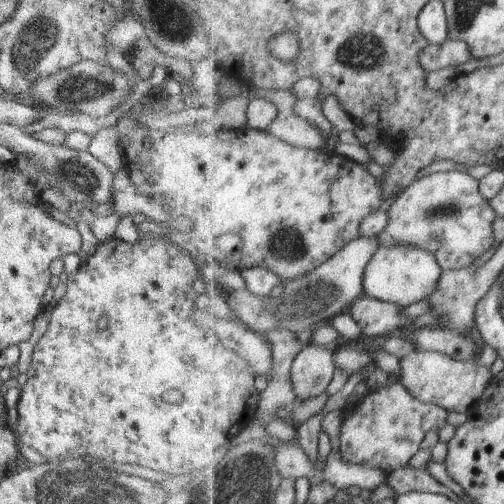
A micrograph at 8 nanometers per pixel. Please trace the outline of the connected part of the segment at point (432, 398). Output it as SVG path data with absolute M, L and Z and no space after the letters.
M406 346L400 355L399 382L414 395L415 398L426 403L436 404L449 412L468 414L482 397L487 385L494 377L491 370L479 361L458 361L440 352L421 352Z

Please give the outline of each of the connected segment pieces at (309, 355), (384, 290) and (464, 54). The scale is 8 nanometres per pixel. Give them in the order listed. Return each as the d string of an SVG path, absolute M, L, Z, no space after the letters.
M309 342L304 346L289 376L297 399L303 401L326 392L337 369L335 356L336 350L328 345Z
M407 245L381 247L365 269L364 292L373 298L395 303L403 308L421 302L423 298L428 299L438 287L442 272L437 256L427 249Z
M448 38L444 43L427 45L420 54L420 63L430 73L465 64L471 60L471 55L469 43Z

